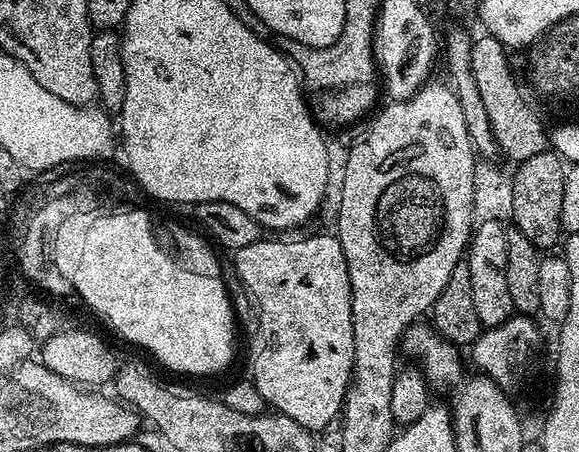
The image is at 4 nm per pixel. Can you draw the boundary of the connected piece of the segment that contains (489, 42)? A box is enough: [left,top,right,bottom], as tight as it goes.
[470,36,551,164]

